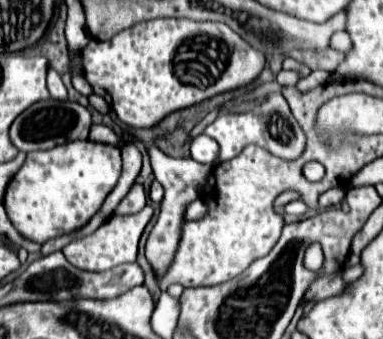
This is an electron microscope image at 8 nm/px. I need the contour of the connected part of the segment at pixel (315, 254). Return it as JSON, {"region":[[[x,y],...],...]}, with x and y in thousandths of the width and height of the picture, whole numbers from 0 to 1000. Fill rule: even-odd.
{"region":[[[828,717],[807,723],[807,735],[796,740],[796,758],[791,758],[791,782],[812,799],[833,799],[838,782],[843,782],[843,740]]]}

